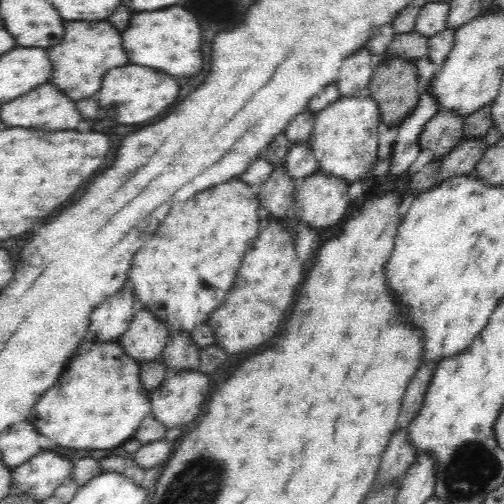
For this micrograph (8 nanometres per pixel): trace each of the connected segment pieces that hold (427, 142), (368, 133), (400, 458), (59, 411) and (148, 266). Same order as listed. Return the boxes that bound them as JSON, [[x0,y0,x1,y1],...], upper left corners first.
[[420,109,465,158],[308,91,380,184],[375,427,416,486],[28,340,151,450],[130,176,260,332]]

